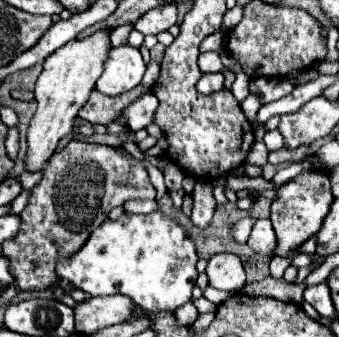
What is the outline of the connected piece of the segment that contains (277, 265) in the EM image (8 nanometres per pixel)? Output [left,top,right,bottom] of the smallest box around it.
[271,250,299,278]

